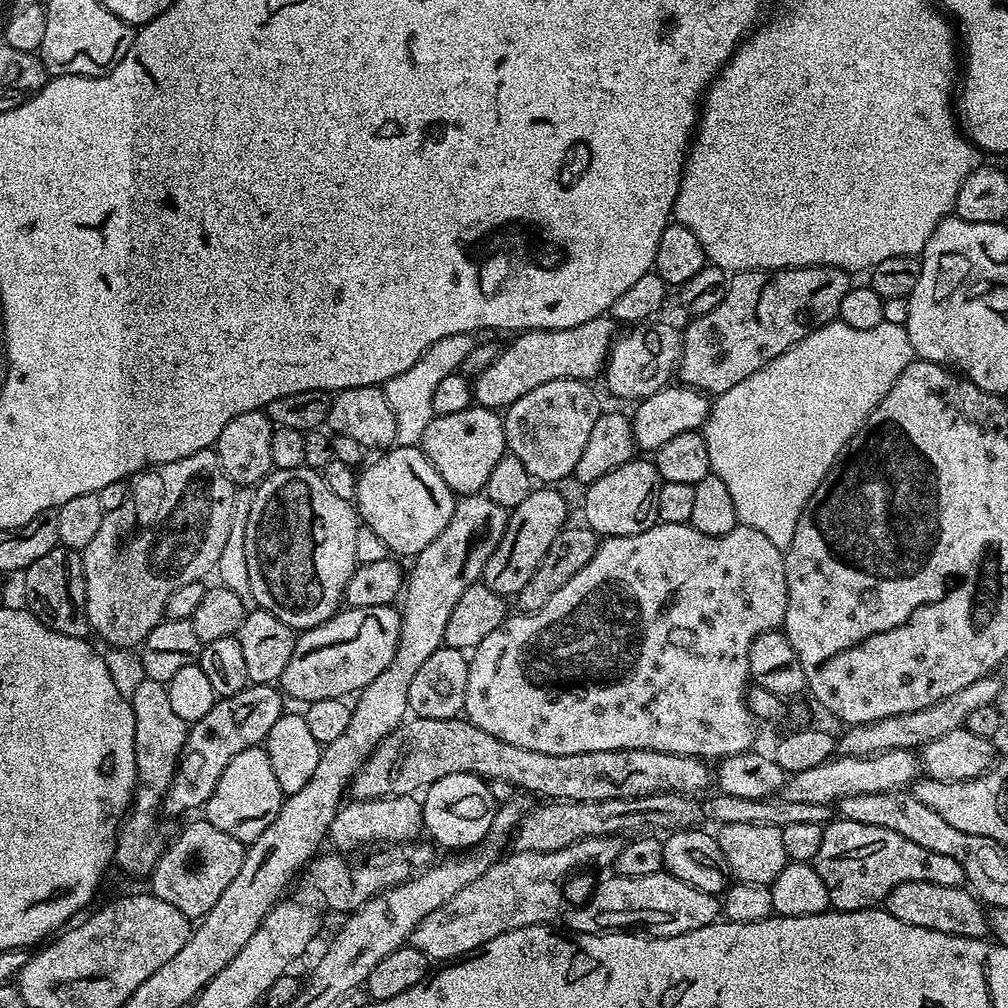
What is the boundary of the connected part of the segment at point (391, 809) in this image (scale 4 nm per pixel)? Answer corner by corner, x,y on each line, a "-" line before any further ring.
415,795
410,796
383,796
373,800
353,799
352,804
345,803
338,810
334,822
328,827
327,839
332,840
331,847
341,854
352,854
359,844
372,844
368,846
391,846
394,844
403,844
417,839
419,832
425,831
424,827
424,809
421,801

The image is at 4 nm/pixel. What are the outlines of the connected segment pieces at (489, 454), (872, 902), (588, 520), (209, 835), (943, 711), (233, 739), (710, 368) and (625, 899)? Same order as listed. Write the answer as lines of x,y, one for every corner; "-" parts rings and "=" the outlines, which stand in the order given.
473,406
458,410
458,414
433,416
419,447
429,462
442,474
442,482
450,486
457,497
475,496
484,492
494,466
506,454
504,422
499,411
=
843,818
824,825
822,846
818,846
814,867
822,882
826,882
830,905
837,912
883,905
885,896
910,880
938,882
938,886
961,886
965,883
962,866
954,862
954,858
926,850
926,846
918,846
918,842
910,842
910,838
902,838
902,834
894,830
886,830
886,826
866,826
866,822
=
634,458
618,466
618,470
602,474
598,482
583,489
583,523
600,538
642,534
642,530
650,530
658,520
658,490
661,483
655,463
648,458
=
192,820
173,838
172,845
161,851
150,873
150,892
189,918
205,916
242,870
245,851
241,840
230,838
209,820
=
989,674
978,678
978,682
970,682
970,686
966,686
962,690
958,690
958,694
950,694
944,697
942,702
934,702
934,706
926,706
926,710
914,710
914,714
894,714
894,718
882,718
878,722
870,722
869,724
854,724
847,729
848,732
838,740
838,752
841,756
876,756
879,752
889,752
890,750
913,750
923,749
924,745
934,742
936,738
942,738
944,734
950,734
952,730
958,730
965,727
970,718
970,714
974,714
974,710
978,710
978,706
986,706
987,704
996,704
998,697
1002,691
1002,685
996,681
995,675
=
249,683
238,694
217,699
210,714
198,718
198,722
189,727
180,762
164,796
163,811
176,816
187,808
203,809
210,794
214,794
214,786
218,786
218,778
222,778
222,770
230,766
230,758
267,741
270,726
274,726
286,711
284,703
286,700
281,689
271,684
=
778,268
758,272
738,272
728,281
726,298
710,314
689,319
682,332
678,380
681,385
697,388
699,392
722,395
730,386
738,386
750,374
762,370
790,346
802,342
814,330
832,323
840,315
842,298
854,286
854,280
840,268
=
662,871
658,874
646,874
646,878
626,878
625,876
618,876
615,874
609,875
609,880
604,880
596,888
596,893
588,900
588,905
585,908
572,908
563,913
562,920
568,923
567,927
574,932
611,932
613,930
631,930
637,934
647,934
653,938
658,936
677,936
678,934
686,934
690,930
698,930
707,924
717,923
722,916
722,904
713,893
703,892
694,886
690,886
686,882
682,882
678,878
668,875
667,872

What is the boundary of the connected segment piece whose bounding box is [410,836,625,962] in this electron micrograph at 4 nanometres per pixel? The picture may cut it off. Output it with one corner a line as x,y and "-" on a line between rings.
595,836
582,838
562,850
509,851
491,864
486,874
478,878
478,882
470,882
470,886
458,890
450,902
438,906
434,914
426,914
426,918
422,918
422,922
418,922
412,931
411,947
426,954
429,961
452,962
467,957
478,946
490,942
490,938
506,934
506,930
548,924
556,915
556,919
561,915
560,903
564,900
564,883
568,875
579,868
611,869
624,843
620,836

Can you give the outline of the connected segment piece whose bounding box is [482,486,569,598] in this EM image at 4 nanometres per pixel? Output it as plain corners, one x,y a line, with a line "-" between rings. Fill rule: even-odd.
536,486
516,508
511,509
508,525
502,534
502,542
490,554
484,567
482,583
505,598
515,597
530,582
530,578
538,570
542,558
546,558
546,550
550,550
550,542
558,538
560,531
569,523
568,504
556,486

